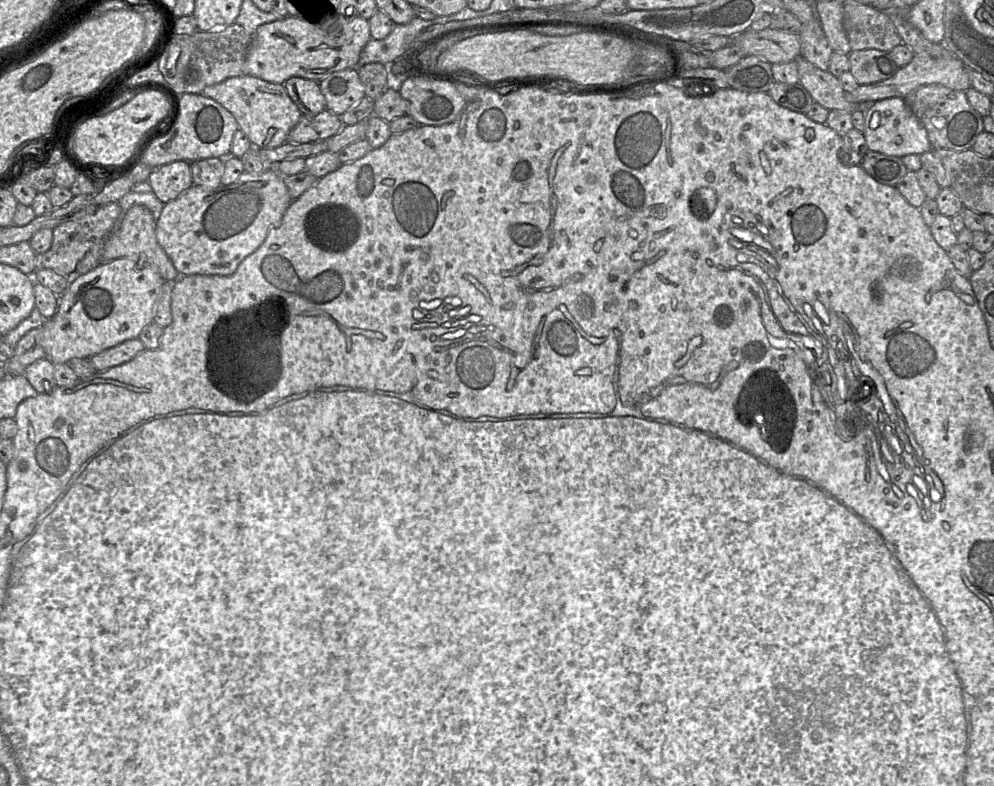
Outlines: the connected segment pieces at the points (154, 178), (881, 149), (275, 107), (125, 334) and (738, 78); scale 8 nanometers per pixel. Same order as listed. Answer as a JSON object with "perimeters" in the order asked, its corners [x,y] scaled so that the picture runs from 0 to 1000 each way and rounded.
{"perimeters":[[[[175,205],[154,215],[149,232],[154,244],[165,260],[175,254],[194,235],[192,207]]],[[[895,123],[880,128],[870,142],[869,160],[869,174],[875,192],[908,200],[915,196],[927,197],[938,191],[931,162],[913,136],[909,125]]],[[[252,95],[232,98],[208,109],[202,120],[216,127],[235,148],[240,164],[247,170],[257,190],[274,190],[288,182],[292,167],[304,149],[285,107]]],[[[119,328],[103,333],[86,349],[75,349],[68,354],[69,363],[59,377],[56,398],[42,415],[42,441],[46,448],[46,455],[53,463],[68,462],[73,455],[90,457],[107,444],[139,430],[142,421],[155,410],[157,391],[166,359],[159,346],[140,328]]],[[[760,70],[748,71],[728,89],[732,108],[745,116],[773,117],[779,104],[776,83]]]]}

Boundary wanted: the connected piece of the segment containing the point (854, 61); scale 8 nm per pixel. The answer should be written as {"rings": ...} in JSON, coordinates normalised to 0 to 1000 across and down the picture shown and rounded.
{"rings":[[[883,62],[859,64],[853,69],[855,92],[864,108],[895,99],[903,89],[894,66]]]}

